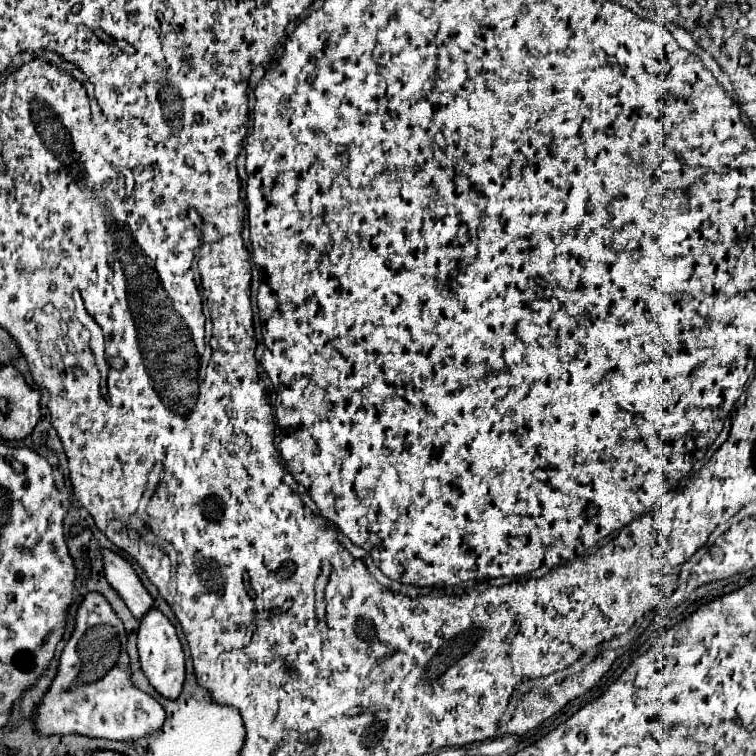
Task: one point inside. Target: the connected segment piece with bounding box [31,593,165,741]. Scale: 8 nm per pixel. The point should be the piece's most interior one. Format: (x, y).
(87, 696)

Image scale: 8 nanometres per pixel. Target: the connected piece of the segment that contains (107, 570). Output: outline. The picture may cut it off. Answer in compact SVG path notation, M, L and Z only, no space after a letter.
M101 549L101 557L103 557L105 579L125 601L125 605L129 607L133 617L139 619L153 605L153 599L145 591L135 569L131 567L129 561L125 561L123 557L119 557L117 553L113 553L109 549Z

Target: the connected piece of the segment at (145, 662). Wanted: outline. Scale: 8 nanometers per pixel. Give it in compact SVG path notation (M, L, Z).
M151 607L141 619L139 619L139 631L137 631L137 651L141 661L141 671L149 679L149 683L155 687L155 691L163 697L177 697L183 687L185 679L185 657L181 643L177 639L173 623L155 607Z

